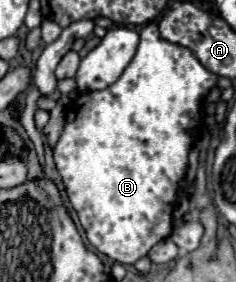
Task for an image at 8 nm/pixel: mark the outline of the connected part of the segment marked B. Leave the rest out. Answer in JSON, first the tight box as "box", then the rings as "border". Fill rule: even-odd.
{"box":[53,22,217,264],"border":[[[149,22],[141,30],[137,54],[121,78],[109,88],[83,92],[71,102],[65,116],[67,124],[63,136],[55,144],[53,156],[81,226],[99,252],[121,264],[135,264],[151,250],[151,246],[171,234],[171,210],[177,200],[177,182],[185,174],[189,148],[193,146],[197,128],[203,122],[199,106],[203,96],[215,84],[217,76],[211,74],[189,48],[163,40],[157,24]]]}

